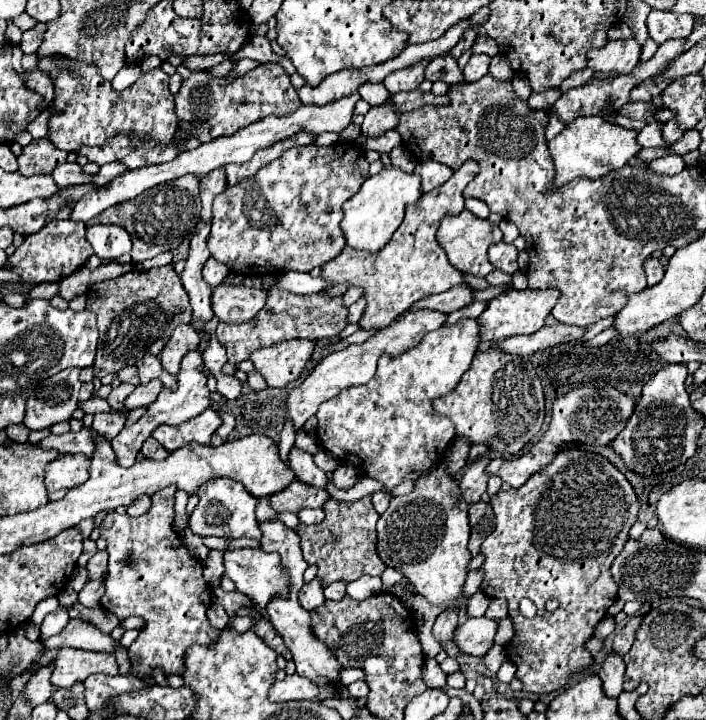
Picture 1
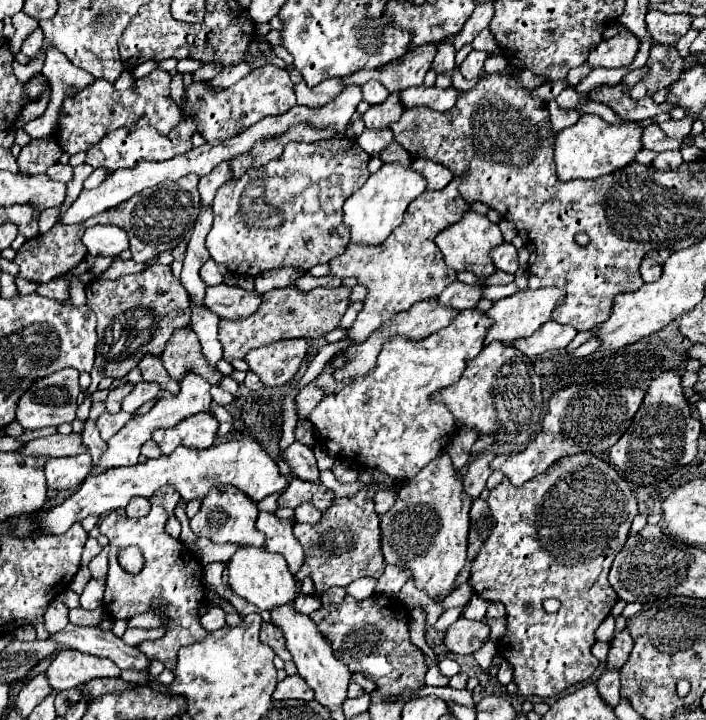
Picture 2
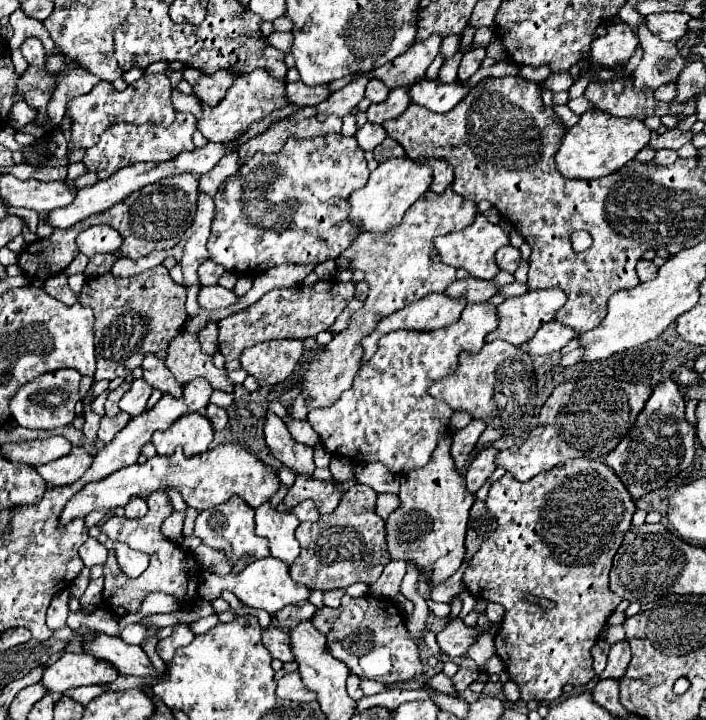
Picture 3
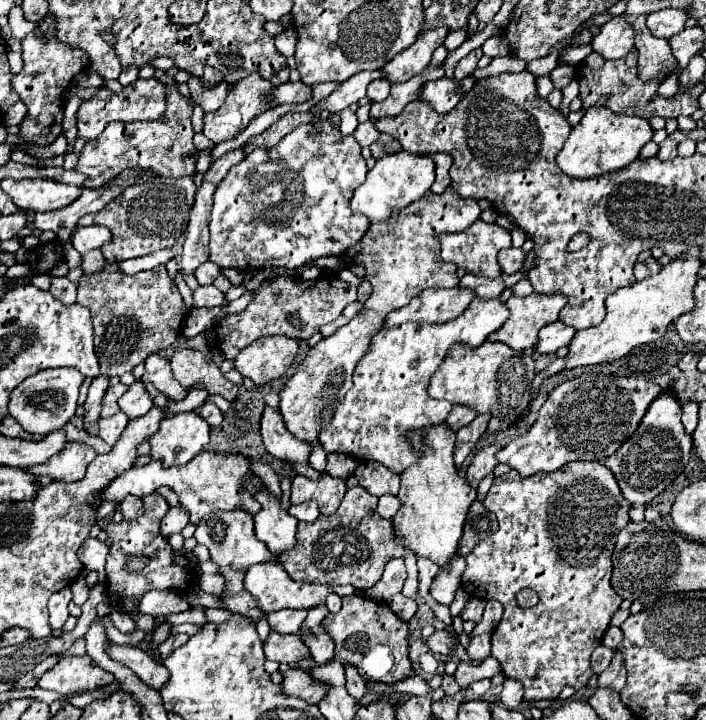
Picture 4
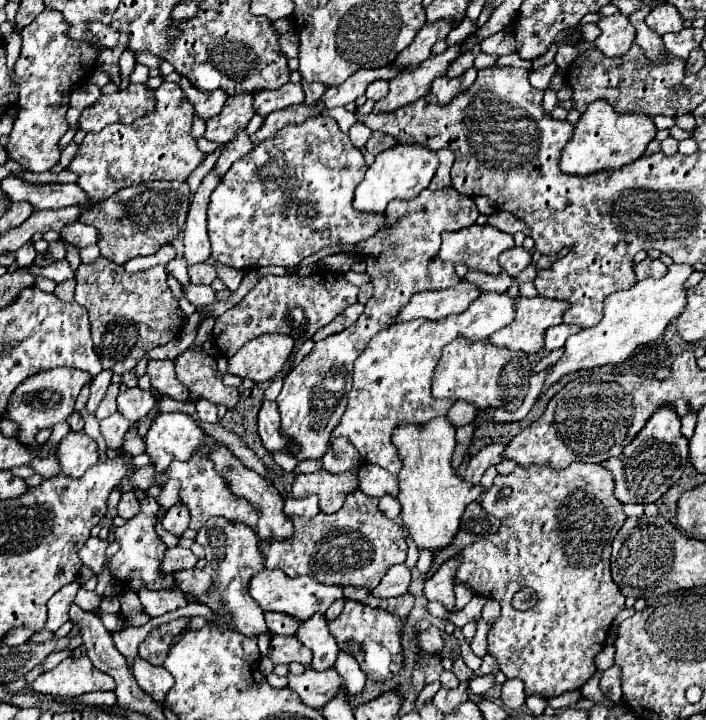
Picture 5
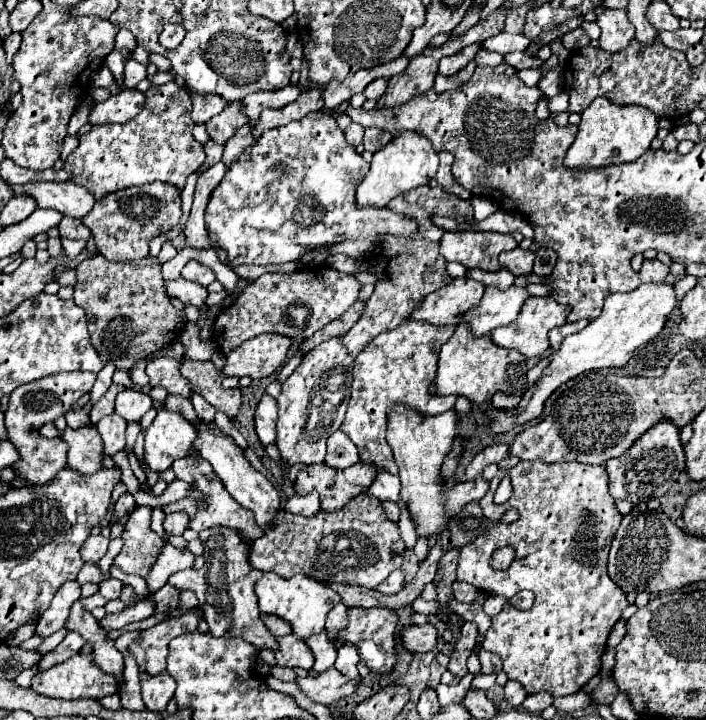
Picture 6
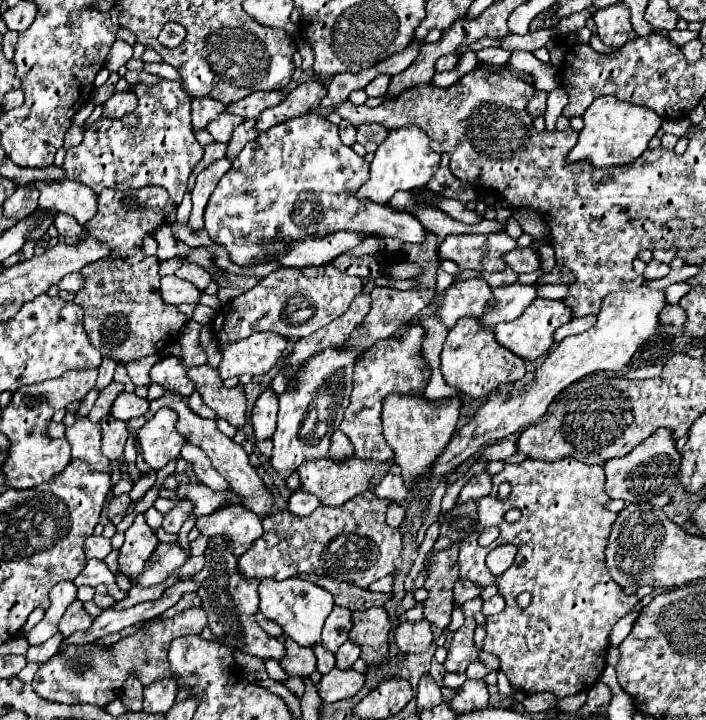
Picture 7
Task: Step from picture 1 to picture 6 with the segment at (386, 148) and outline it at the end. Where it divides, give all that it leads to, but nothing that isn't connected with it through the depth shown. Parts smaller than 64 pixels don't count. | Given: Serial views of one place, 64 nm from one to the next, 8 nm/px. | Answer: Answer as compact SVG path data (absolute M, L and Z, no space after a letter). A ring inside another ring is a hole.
M350 124L350 128L348 128L344 134L346 134L346 140L348 140L352 146L362 144L362 140L364 140L364 128L362 128L360 124Z

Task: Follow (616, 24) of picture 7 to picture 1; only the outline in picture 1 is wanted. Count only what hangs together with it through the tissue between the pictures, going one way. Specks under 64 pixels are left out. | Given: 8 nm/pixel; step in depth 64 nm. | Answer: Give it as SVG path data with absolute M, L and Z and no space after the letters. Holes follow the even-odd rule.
M610 40L600 50L588 52L588 68L592 72L614 72L614 74L630 74L640 64L640 44L630 40Z

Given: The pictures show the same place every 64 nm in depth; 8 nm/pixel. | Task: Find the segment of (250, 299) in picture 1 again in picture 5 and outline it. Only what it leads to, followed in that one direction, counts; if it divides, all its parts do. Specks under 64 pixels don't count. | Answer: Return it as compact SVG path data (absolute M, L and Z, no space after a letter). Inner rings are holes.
M190 284L190 286L184 286L184 292L188 296L188 300L200 308L200 306L210 306L216 302L216 290L212 290L212 286L196 286L196 284Z

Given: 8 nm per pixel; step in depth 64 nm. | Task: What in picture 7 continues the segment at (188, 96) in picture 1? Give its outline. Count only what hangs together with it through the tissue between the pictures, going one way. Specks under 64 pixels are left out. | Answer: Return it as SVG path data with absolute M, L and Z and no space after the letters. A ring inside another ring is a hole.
M224 110L224 112L222 112L216 120L212 120L206 128L208 128L208 132L214 136L216 142L228 142L230 136L232 136L232 132L234 132L234 128L240 126L242 122L244 122L242 116L236 116L236 114L230 114L230 112Z

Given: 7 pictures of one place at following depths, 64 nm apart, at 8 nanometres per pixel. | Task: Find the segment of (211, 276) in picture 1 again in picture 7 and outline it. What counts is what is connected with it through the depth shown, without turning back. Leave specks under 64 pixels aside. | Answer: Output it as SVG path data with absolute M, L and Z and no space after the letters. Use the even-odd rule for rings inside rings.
M184 264L182 268L178 268L176 276L182 278L182 280L192 282L192 284L194 284L196 288L200 288L200 290L206 290L206 286L212 282L208 270L202 268L202 266L198 266L198 264Z

